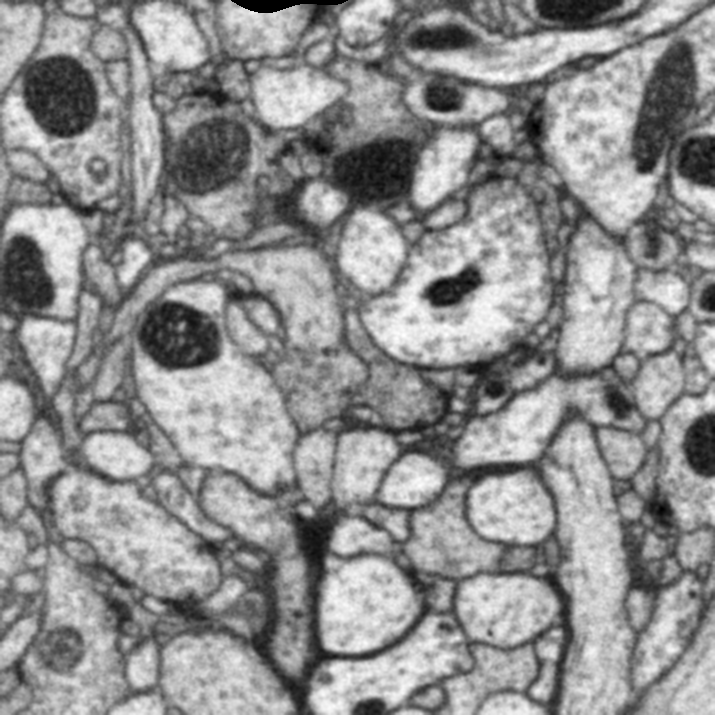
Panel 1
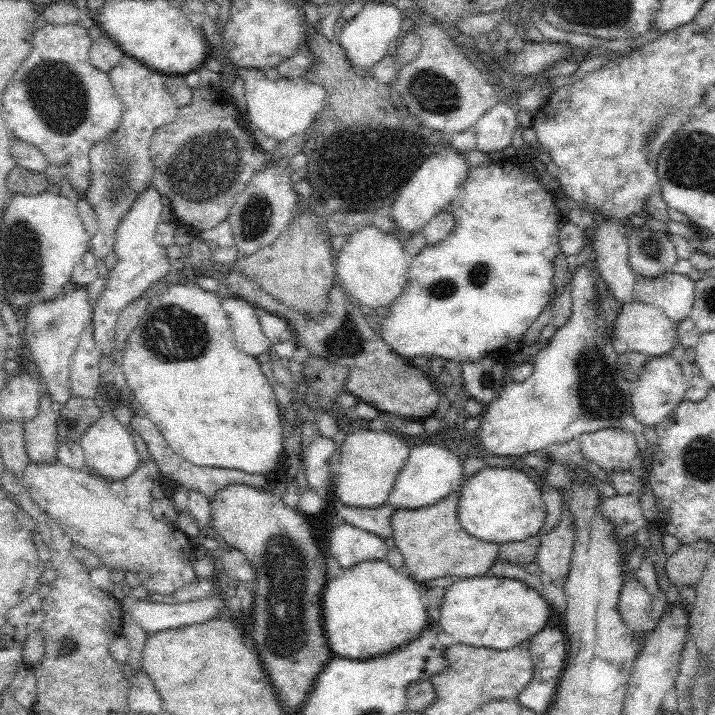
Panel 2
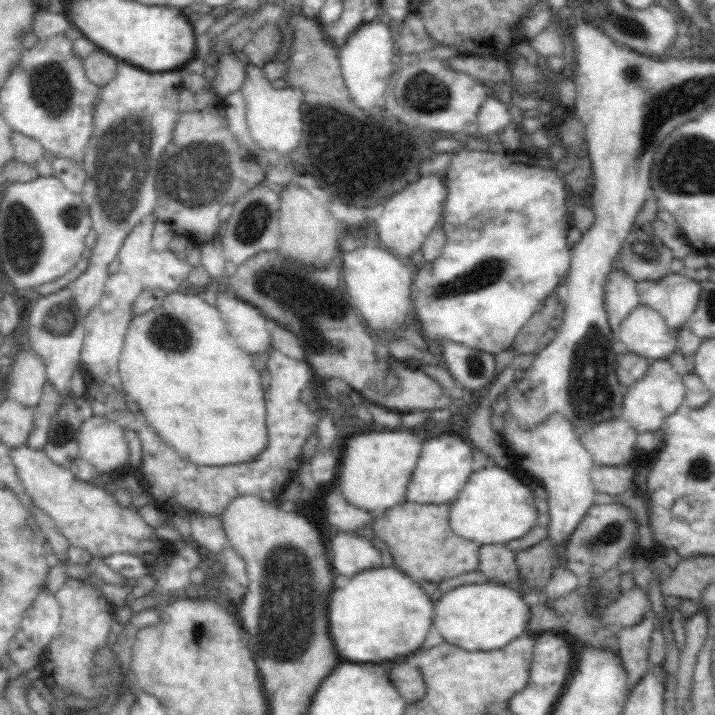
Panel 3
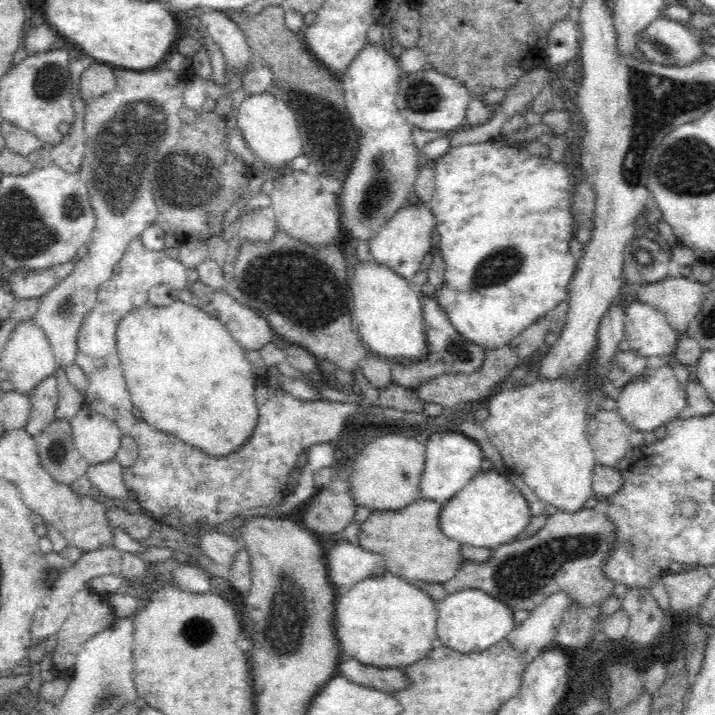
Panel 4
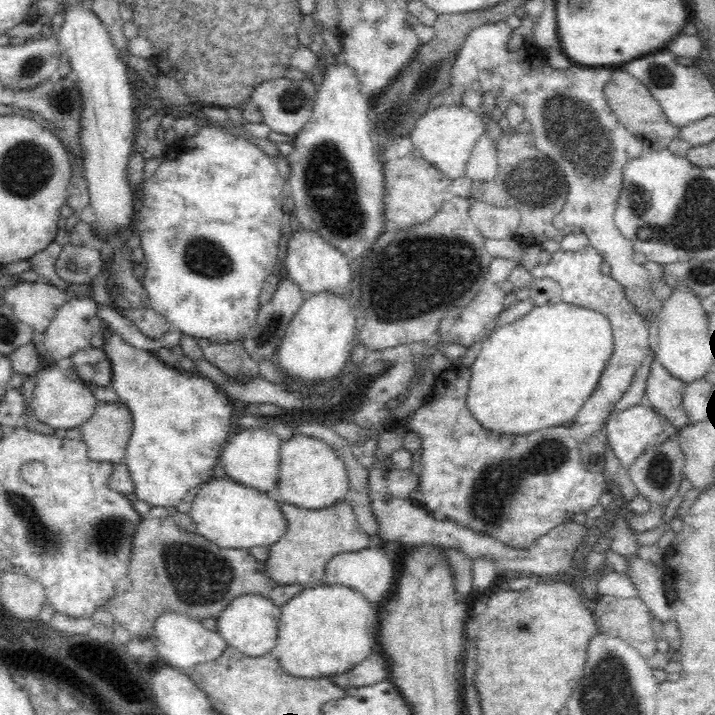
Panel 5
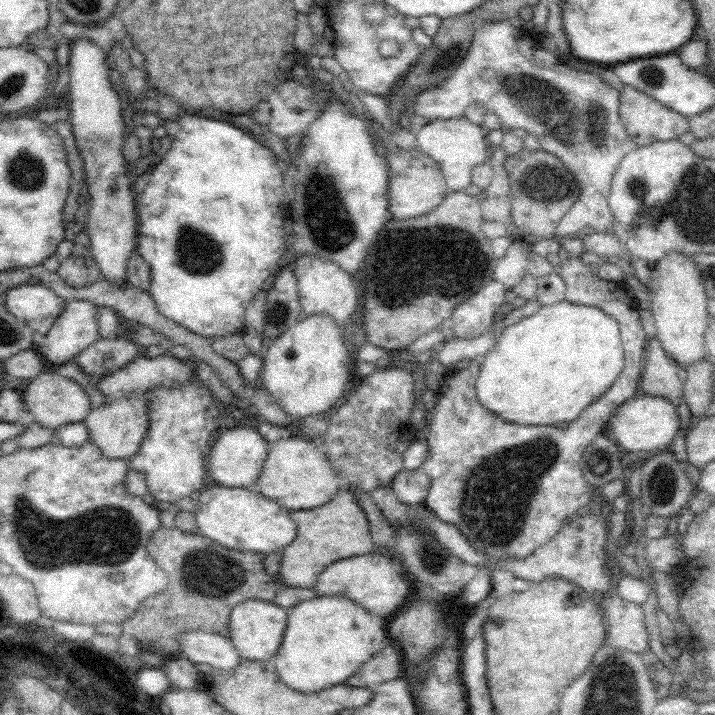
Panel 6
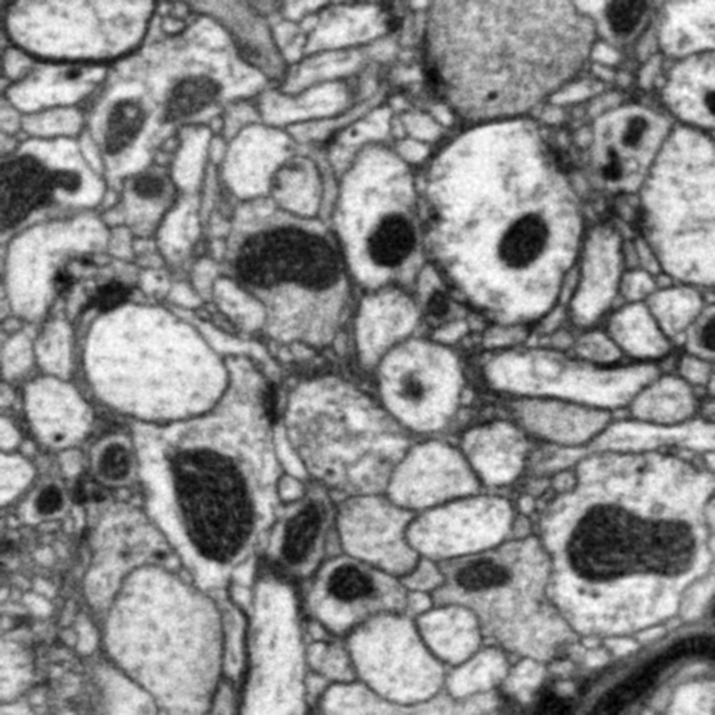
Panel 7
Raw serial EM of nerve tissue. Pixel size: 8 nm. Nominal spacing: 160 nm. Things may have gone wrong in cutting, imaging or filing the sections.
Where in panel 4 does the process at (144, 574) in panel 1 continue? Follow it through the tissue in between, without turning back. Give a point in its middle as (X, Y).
(14, 458)

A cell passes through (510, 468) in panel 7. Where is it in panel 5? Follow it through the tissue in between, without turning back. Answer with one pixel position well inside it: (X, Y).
(250, 458)

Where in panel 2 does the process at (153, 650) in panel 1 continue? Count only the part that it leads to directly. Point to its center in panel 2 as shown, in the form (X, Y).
(144, 699)

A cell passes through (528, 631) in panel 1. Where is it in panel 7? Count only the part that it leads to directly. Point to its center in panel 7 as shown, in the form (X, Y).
(452, 633)

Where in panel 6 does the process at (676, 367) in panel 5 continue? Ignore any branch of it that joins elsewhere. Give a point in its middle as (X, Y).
(679, 299)

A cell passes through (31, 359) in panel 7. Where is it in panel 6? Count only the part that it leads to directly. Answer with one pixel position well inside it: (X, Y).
(697, 391)

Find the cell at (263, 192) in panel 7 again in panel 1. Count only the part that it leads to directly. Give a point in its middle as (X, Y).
(285, 99)

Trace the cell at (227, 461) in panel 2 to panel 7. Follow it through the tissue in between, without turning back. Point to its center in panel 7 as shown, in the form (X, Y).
(143, 363)

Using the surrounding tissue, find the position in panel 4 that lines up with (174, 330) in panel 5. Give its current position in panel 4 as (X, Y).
(540, 330)

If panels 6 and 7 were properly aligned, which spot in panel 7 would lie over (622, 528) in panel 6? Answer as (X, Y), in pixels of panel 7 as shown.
(92, 528)

